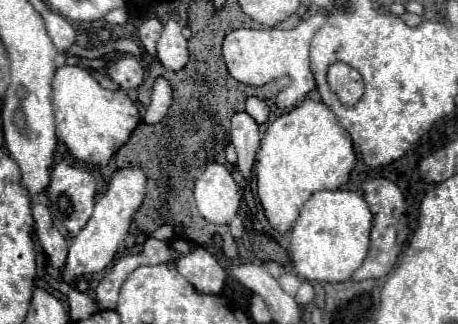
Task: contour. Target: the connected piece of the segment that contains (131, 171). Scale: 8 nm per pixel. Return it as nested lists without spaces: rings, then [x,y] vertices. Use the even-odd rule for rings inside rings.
[[[139,165],[121,167],[111,175],[107,191],[97,199],[95,211],[93,211],[89,223],[81,229],[81,233],[73,239],[73,243],[69,247],[69,257],[67,257],[67,263],[63,269],[63,277],[61,277],[63,281],[71,283],[73,279],[82,275],[99,273],[114,260],[143,197],[145,197],[145,173]]]

